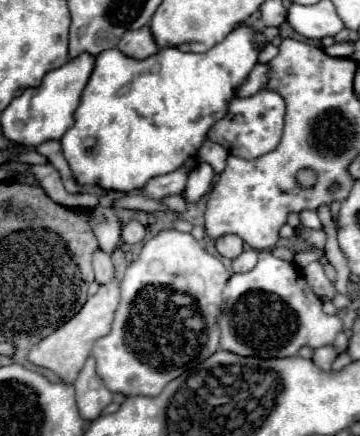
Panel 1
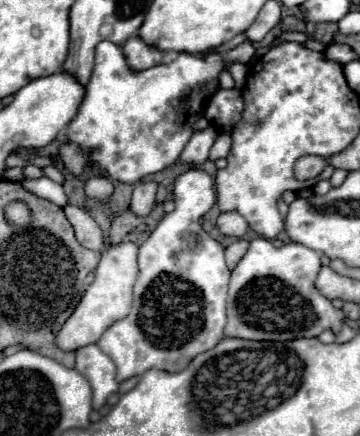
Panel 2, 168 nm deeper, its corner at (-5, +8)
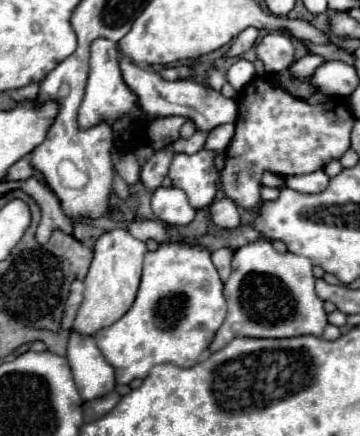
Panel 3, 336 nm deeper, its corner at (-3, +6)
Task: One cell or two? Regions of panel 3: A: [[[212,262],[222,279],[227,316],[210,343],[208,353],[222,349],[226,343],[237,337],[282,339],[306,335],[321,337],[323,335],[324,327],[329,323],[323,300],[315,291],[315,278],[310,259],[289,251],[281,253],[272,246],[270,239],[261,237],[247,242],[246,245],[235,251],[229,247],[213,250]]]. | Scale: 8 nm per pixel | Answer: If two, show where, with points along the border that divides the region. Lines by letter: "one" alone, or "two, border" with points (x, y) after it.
A: two, border (234, 251), (231, 257), (229, 276), (225, 283)

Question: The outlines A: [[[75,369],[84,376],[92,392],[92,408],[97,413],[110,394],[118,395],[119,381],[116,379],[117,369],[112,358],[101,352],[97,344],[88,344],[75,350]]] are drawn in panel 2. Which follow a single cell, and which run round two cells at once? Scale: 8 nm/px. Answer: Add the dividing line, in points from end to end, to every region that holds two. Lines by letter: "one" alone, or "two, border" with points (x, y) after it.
A: one

